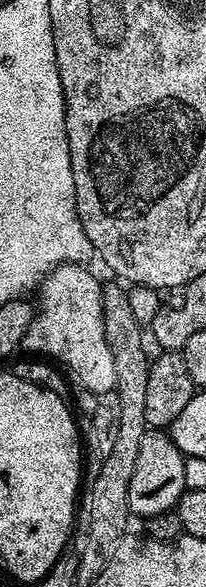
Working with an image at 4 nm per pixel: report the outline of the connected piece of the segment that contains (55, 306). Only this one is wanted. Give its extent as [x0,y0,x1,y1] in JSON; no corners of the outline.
[22,264,116,394]

